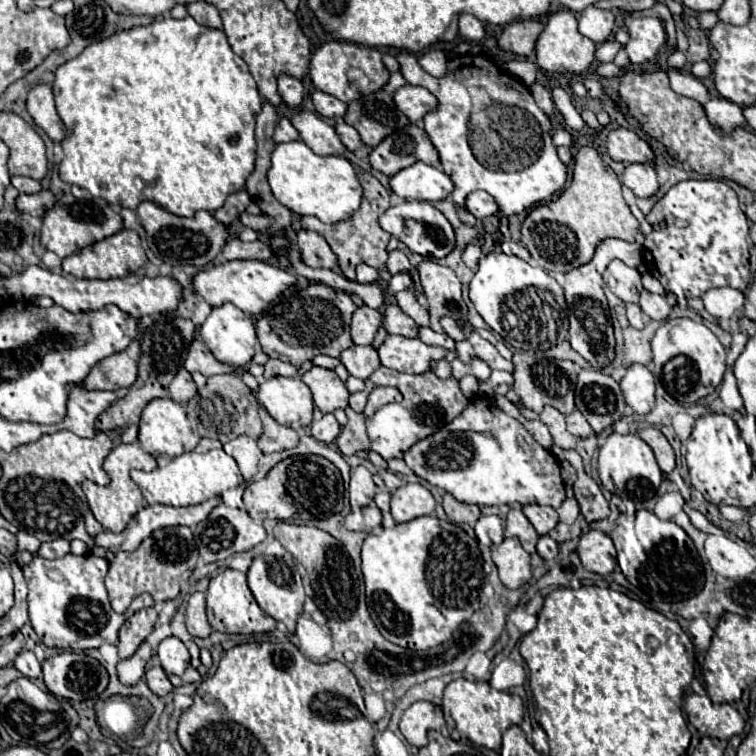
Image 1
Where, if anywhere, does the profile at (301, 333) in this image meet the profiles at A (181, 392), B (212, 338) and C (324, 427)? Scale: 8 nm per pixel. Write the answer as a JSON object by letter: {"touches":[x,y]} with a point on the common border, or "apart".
{"A":"apart","B":{"touches":[255,332]},"C":"apart"}

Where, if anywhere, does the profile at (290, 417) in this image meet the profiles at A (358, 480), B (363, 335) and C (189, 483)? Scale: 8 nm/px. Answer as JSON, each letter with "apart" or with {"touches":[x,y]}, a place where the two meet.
{"A":"apart","B":"apart","C":"apart"}

